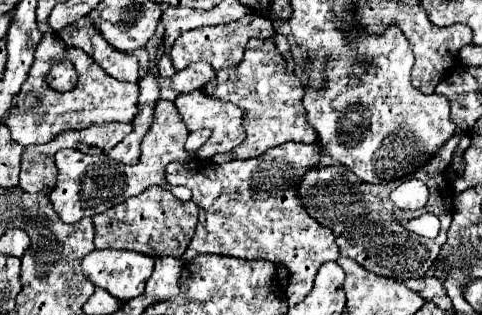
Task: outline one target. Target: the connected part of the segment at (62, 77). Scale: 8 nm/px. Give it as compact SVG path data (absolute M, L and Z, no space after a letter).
M58 61L52 65L52 69L46 75L46 83L50 89L66 93L78 83L78 73L74 71L74 65L70 61Z

